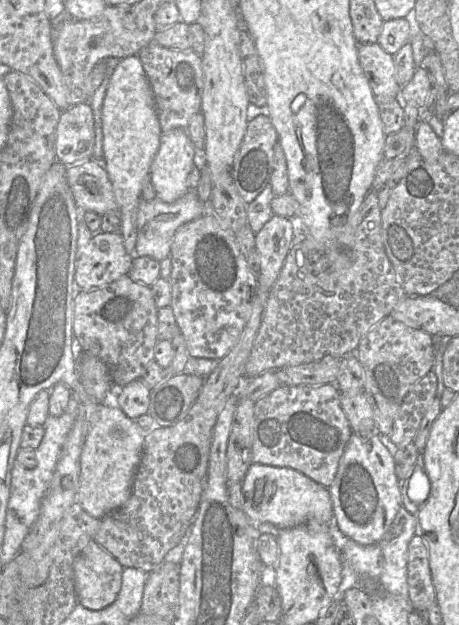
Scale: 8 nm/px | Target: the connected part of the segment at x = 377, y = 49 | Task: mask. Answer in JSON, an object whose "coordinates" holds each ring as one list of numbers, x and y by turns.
{"coordinates":[[378,43,358,47,359,64,378,103,388,103,400,98,402,86,397,81,394,57]]}

